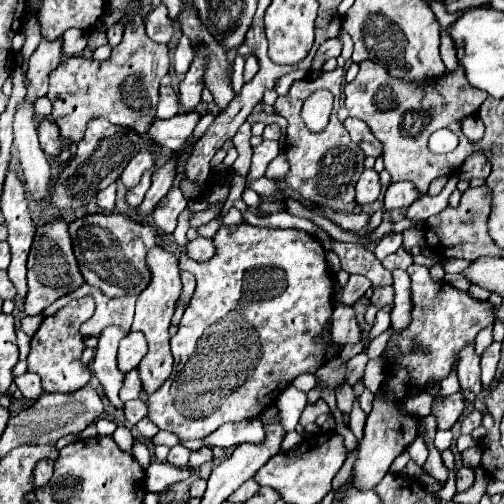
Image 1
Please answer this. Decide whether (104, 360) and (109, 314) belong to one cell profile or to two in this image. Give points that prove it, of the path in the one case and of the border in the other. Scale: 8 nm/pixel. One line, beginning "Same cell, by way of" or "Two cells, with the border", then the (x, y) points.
Two cells, with the border (98, 337), (101, 335), (101, 332), (105, 328), (107, 328), (107, 326), (112, 325), (120, 326), (121, 328), (124, 328), (128, 333)

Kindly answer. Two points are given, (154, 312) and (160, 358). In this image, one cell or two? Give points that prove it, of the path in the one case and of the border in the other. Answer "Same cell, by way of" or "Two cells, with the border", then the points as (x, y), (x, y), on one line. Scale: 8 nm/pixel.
Same cell, by way of (156, 335)

